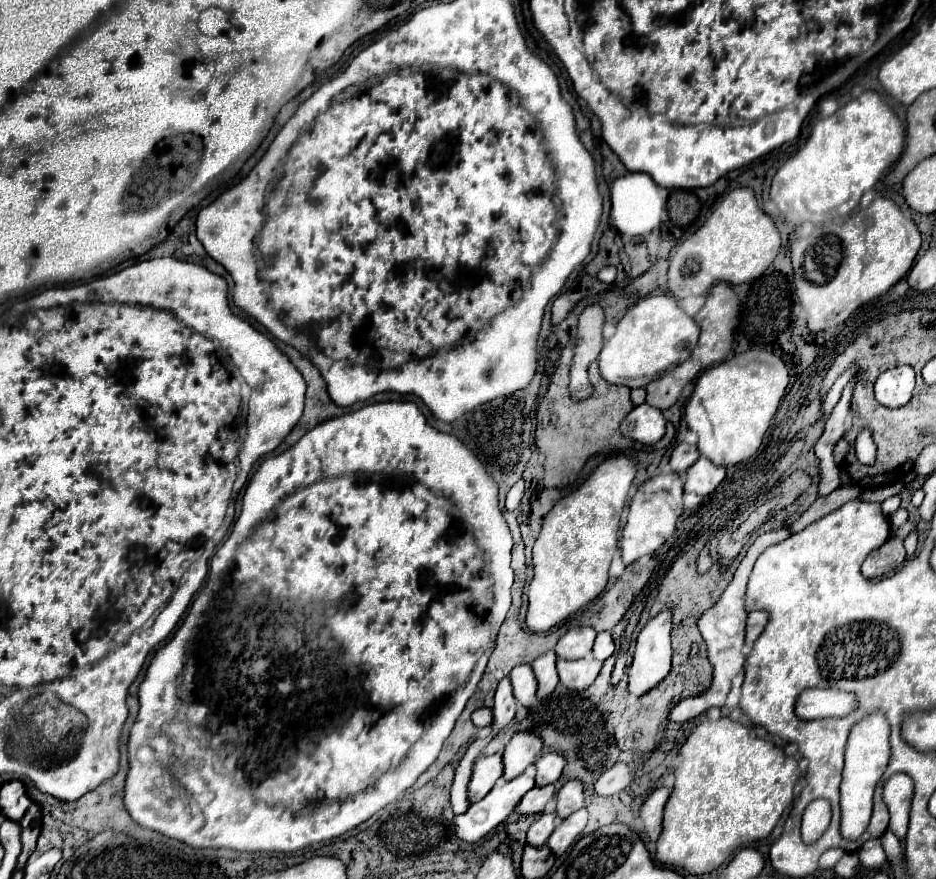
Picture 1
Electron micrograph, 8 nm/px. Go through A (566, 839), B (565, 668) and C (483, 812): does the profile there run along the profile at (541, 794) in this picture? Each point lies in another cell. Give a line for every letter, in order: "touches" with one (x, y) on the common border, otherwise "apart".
A: apart
B: apart
C: touches (522, 797)

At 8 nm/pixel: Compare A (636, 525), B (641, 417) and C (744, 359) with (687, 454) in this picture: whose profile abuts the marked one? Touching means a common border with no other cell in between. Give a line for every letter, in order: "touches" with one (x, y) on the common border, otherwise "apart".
A: touches (676, 474)
B: apart
C: touches (697, 449)

